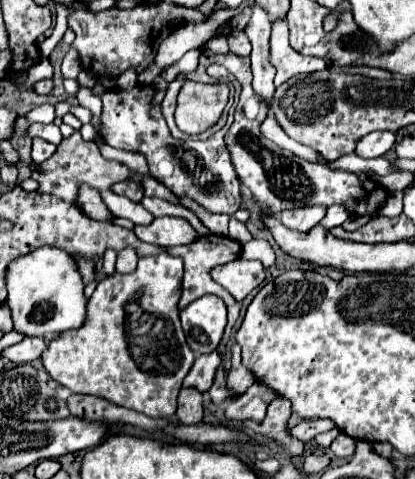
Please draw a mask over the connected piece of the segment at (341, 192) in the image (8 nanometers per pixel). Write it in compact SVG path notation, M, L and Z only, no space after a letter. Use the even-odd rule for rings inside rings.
M206 48L201 52L199 64L195 71L185 75L185 79L209 83L212 81L206 70L210 64L222 64L234 78L242 84L242 94L240 102L236 106L234 114L234 124L228 130L228 150L232 156L232 164L236 168L236 174L244 186L250 188L254 194L254 200L264 206L272 208L274 212L282 212L288 208L302 208L302 206L312 206L312 204L342 204L350 210L352 216L364 216L370 212L376 212L384 202L378 190L366 190L362 180L354 172L346 170L332 170L322 164L310 164L292 152L280 148L278 144L266 140L260 132L260 124L266 120L268 114L268 104L252 90L252 70L250 70L250 60L236 56L232 52L228 54L213 54Z

